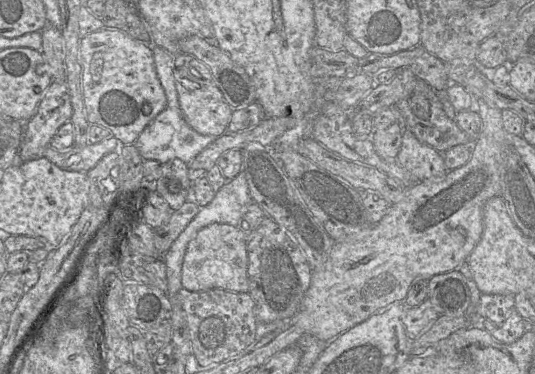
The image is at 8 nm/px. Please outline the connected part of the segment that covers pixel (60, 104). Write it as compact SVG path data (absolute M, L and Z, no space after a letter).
M53 81L36 114L25 122L17 161L26 162L42 157L52 137L63 124L70 121L72 113L65 81Z

